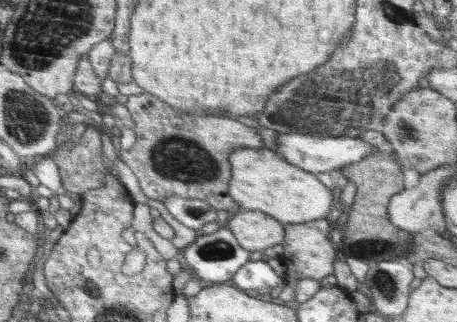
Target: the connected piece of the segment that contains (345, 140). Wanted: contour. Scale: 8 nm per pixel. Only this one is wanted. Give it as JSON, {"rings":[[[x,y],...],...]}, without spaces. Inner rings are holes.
{"rings":[[[282,133],[276,137],[278,140],[278,154],[283,156],[288,163],[295,164],[296,167],[310,171],[312,174],[334,171],[358,163],[365,155],[378,151],[384,151],[380,146],[374,146],[362,141],[359,137],[323,137],[318,135],[300,135],[300,133]]]}

